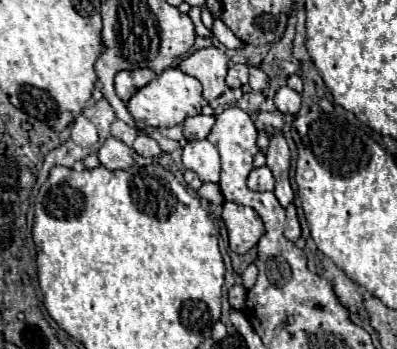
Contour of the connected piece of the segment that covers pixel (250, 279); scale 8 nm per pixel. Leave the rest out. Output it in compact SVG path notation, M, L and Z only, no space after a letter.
M252 263L252 265L248 265L248 267L244 269L244 273L240 275L240 277L242 277L242 285L244 285L246 289L252 289L252 287L254 287L254 283L256 283L256 275L258 275L256 265L254 265L254 263Z

